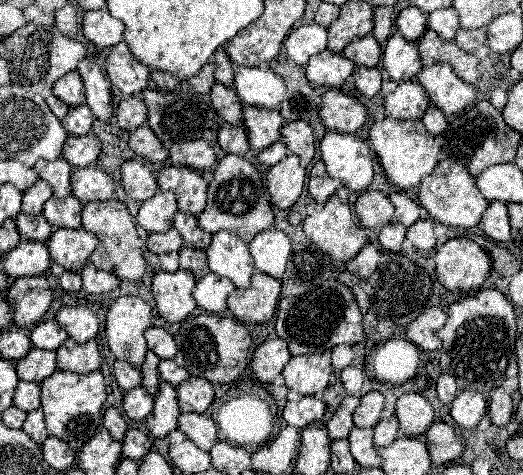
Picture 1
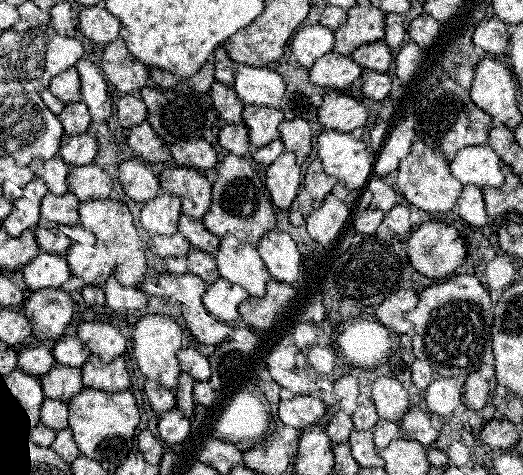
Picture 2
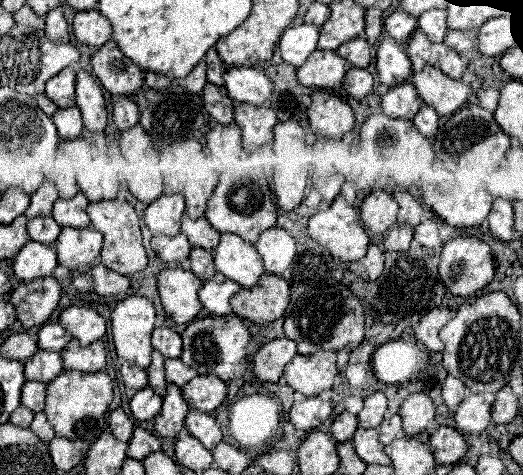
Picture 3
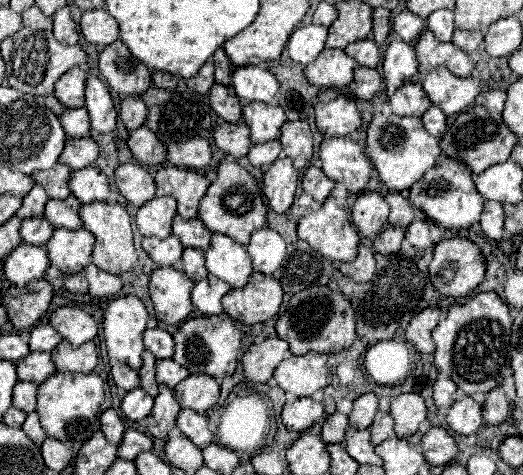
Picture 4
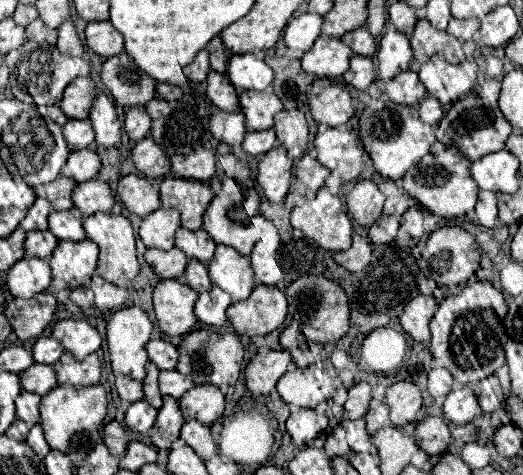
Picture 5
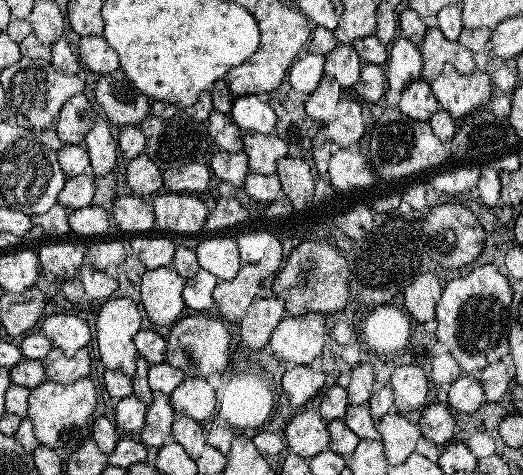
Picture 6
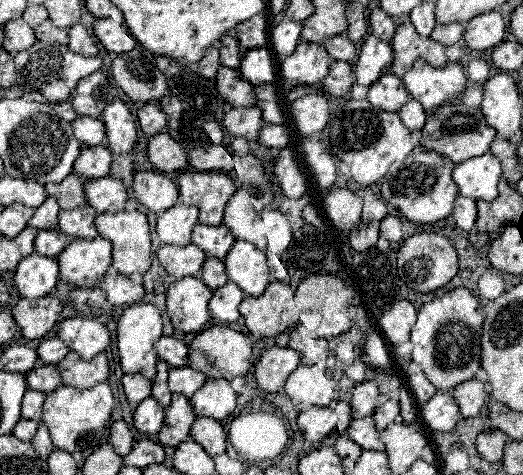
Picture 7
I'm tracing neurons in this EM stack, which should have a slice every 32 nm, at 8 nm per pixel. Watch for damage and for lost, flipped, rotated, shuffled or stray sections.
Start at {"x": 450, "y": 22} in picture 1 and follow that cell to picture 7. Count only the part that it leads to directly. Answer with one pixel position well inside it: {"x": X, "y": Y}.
{"x": 423, "y": 16}

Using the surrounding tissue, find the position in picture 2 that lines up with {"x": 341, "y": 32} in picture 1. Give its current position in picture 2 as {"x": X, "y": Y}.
{"x": 349, "y": 36}

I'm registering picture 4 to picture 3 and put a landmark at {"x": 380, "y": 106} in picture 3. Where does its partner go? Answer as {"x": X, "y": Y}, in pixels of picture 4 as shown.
{"x": 388, "y": 106}

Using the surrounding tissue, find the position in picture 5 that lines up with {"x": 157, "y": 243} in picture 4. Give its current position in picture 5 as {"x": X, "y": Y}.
{"x": 161, "y": 254}

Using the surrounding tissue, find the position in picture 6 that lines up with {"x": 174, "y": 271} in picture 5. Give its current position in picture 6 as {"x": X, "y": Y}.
{"x": 163, "y": 258}

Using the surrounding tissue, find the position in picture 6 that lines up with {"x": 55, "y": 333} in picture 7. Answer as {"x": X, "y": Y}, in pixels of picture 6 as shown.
{"x": 37, "y": 330}

